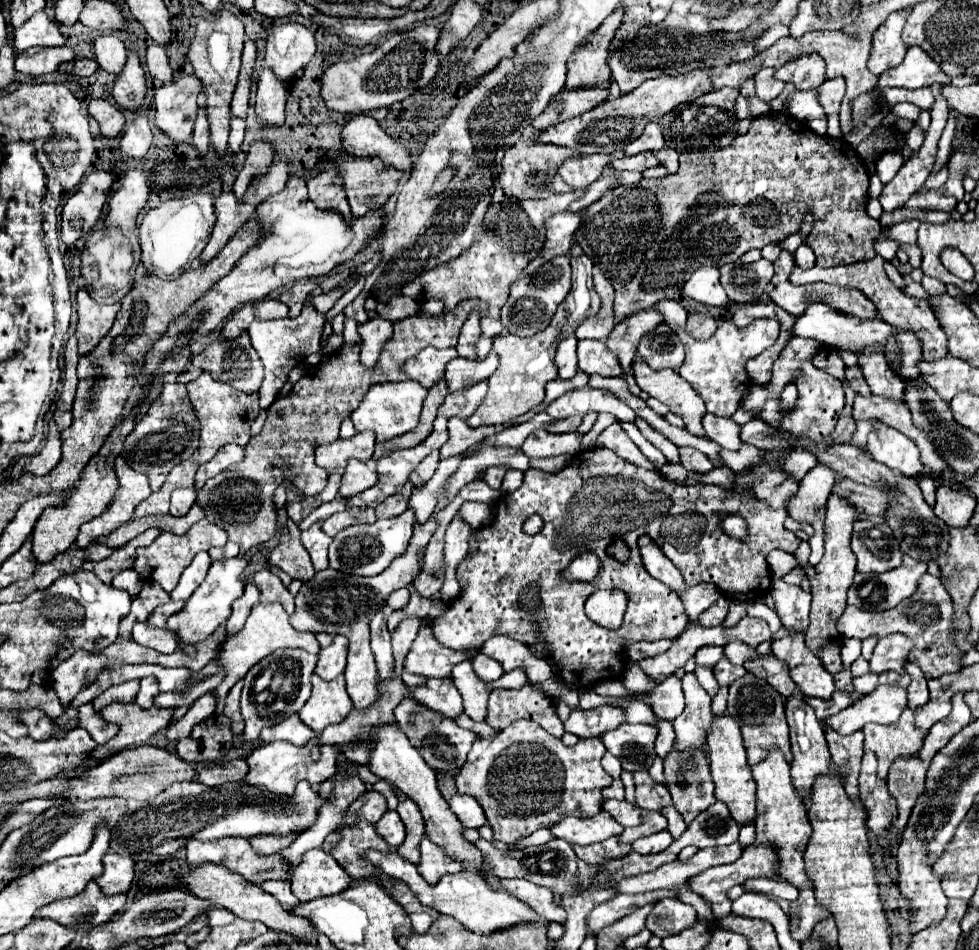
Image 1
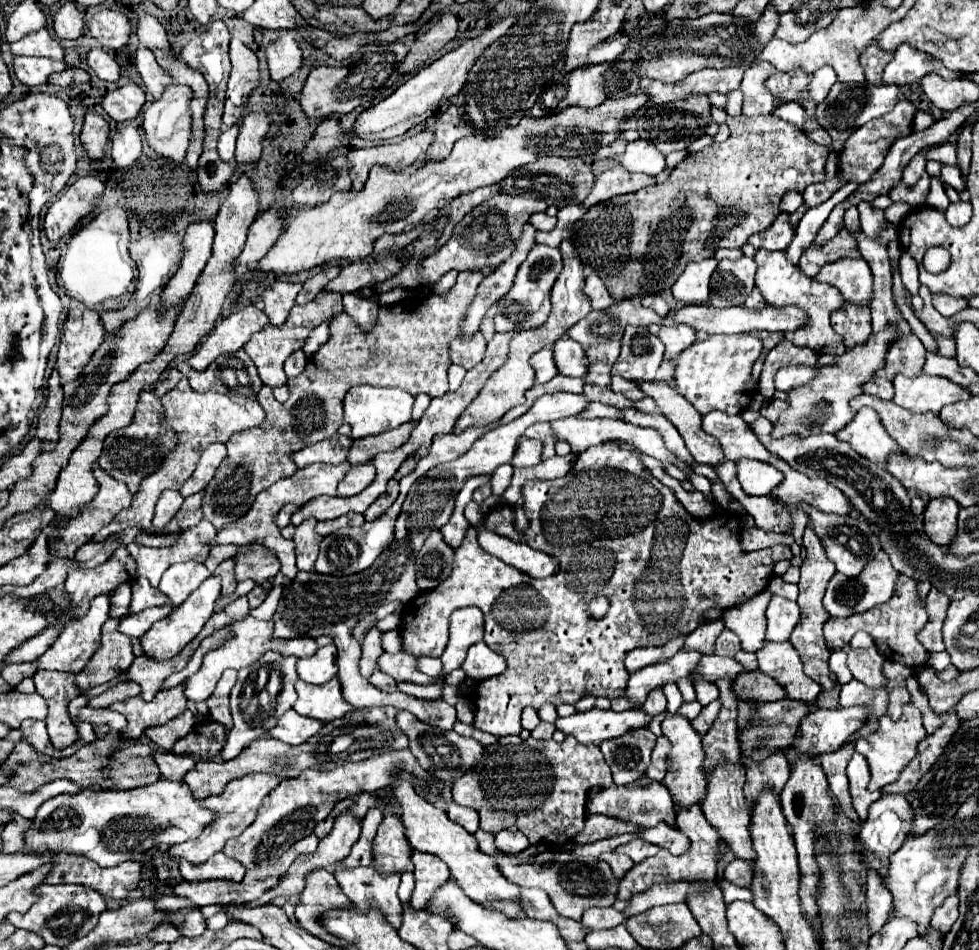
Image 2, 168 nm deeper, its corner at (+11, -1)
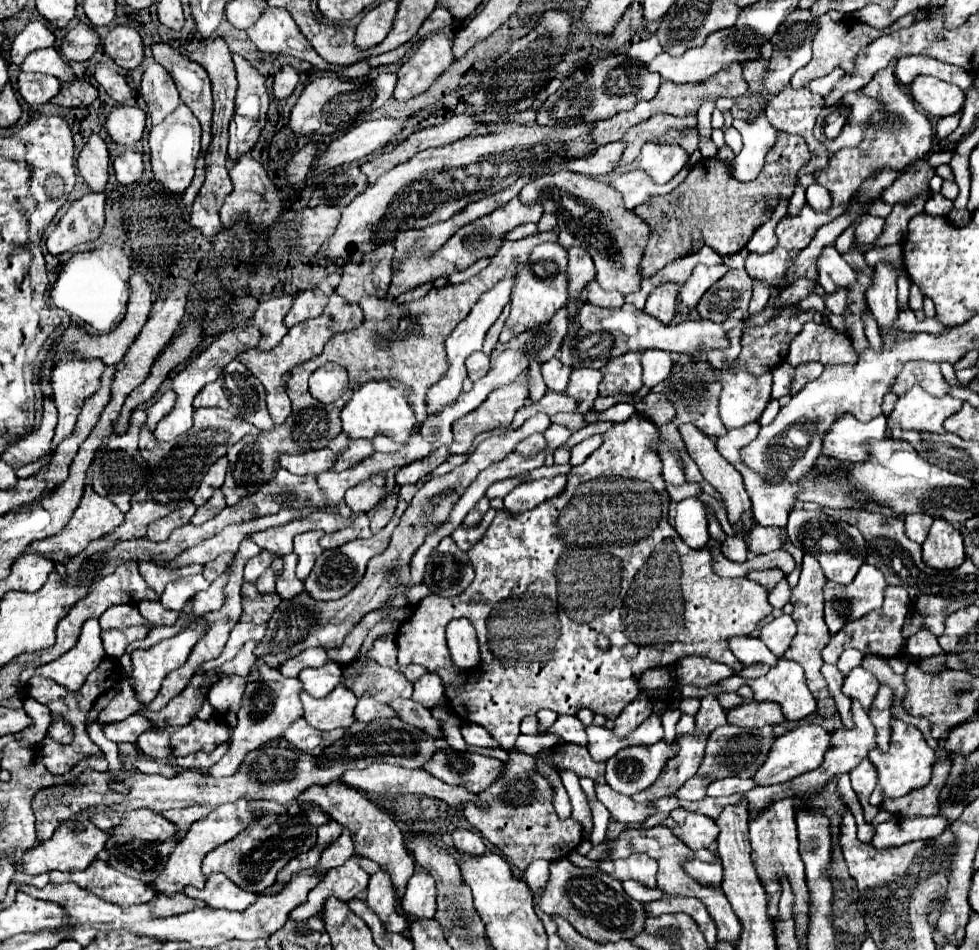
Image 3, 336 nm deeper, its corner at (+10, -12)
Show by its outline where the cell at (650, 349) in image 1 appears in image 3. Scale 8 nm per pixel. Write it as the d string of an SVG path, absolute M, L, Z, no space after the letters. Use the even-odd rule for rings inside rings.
M626 352L604 366L600 396L612 396L618 392L636 394L640 388L642 388L640 352Z

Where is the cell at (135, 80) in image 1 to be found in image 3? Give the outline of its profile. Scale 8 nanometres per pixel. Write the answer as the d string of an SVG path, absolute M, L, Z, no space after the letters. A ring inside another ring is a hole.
M116 106L106 118L106 130L118 144L132 146L144 134L146 112L138 106Z

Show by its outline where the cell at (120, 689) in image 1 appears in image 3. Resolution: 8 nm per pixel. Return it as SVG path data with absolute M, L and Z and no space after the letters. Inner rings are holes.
M120 682L118 684L118 694L114 696L114 700L98 714L98 722L100 724L110 724L110 722L118 722L128 718L130 714L136 714L144 708L142 702L138 702L134 690L128 686L128 682Z

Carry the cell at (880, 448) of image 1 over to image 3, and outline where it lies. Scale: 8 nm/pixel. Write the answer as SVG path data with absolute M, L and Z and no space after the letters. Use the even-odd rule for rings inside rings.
M880 414L870 422L860 422L854 416L840 416L824 438L822 452L838 456L842 462L866 462L870 452L866 442L886 436L886 418Z

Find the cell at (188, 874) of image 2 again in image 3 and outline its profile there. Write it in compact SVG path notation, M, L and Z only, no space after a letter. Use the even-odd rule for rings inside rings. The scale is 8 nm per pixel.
M220 872L208 876L206 886L202 890L188 886L186 894L192 898L206 900L212 908L226 908L226 910L246 910L256 900L254 892L246 892L238 888L230 878L226 878Z

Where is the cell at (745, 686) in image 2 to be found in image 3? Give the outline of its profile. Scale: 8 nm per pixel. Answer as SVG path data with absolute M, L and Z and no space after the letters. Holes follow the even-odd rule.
M742 702L740 706L726 712L726 718L730 724L736 726L748 726L748 728L760 728L766 724L780 724L784 722L784 714L780 704L774 702Z

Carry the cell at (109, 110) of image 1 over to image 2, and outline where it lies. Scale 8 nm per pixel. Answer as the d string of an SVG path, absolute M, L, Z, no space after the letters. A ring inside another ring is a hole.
M97 113L85 115L85 123L83 123L83 131L81 131L81 143L83 143L85 153L91 161L99 161L103 157L107 137L109 137L109 123Z

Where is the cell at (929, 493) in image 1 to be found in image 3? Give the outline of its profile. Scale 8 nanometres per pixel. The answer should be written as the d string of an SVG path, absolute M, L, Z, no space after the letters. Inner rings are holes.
M916 512L916 514L906 514L904 522L906 522L906 536L910 540L922 544L924 538L928 536L932 518L930 516L922 516L922 512Z

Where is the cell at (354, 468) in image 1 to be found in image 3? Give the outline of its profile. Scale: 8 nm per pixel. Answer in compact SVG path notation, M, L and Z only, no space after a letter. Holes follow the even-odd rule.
M380 472L380 474L374 474L370 476L370 480L350 488L346 492L346 504L352 512L368 512L372 508L378 506L378 502L386 496L384 492L384 482L386 482L386 474Z

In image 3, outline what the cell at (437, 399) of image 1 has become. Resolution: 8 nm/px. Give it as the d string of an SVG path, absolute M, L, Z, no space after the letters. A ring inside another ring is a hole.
M350 440L348 450L338 454L338 464L334 466L334 470L342 472L346 468L352 468L356 464L360 464L362 460L370 458L374 454L374 446L370 440Z

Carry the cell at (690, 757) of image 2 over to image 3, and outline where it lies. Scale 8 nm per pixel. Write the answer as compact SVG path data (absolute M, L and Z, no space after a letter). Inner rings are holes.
M672 810L670 816L678 820L678 838L692 850L708 848L718 838L718 826L712 818L690 810Z

